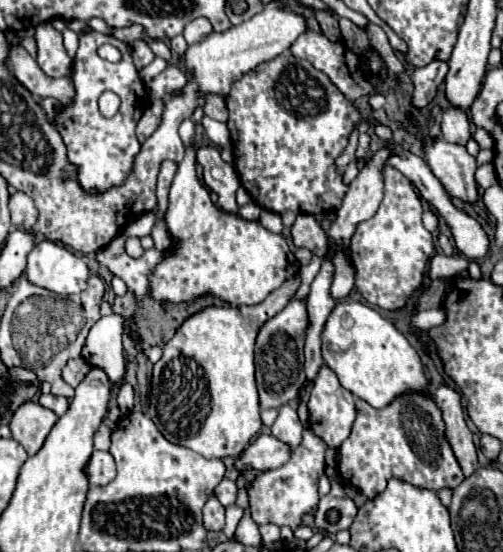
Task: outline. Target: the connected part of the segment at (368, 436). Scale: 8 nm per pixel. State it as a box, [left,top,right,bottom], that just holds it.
[339,392,463,498]

